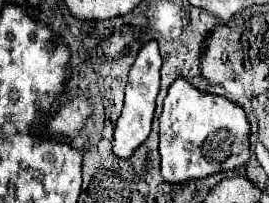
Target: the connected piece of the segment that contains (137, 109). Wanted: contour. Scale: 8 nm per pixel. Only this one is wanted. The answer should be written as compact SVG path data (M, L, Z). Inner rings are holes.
M149 41L141 47L131 71L129 71L129 83L125 89L125 107L115 123L113 133L113 153L121 159L127 159L133 155L133 151L147 139L151 131L151 121L155 113L155 97L159 93L159 69L161 69L161 55L157 49L157 41Z

